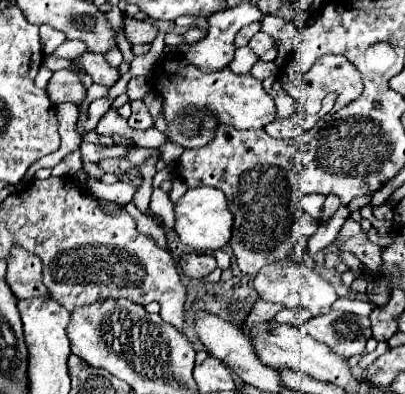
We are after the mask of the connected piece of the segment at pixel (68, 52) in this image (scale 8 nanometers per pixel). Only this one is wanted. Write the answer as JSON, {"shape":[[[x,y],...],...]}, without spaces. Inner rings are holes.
{"shape":[[[64,41],[64,43],[54,51],[54,55],[64,57],[64,59],[74,59],[74,57],[80,57],[80,55],[84,55],[84,53],[90,53],[90,49],[88,49],[84,43],[80,43],[80,41]]]}

